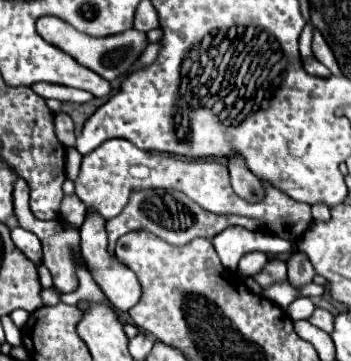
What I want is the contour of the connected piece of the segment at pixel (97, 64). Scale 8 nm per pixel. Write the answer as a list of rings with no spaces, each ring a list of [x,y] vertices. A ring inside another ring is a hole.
[[[40,17],[38,23],[36,23],[36,29],[38,33],[46,39],[46,41],[52,41],[56,47],[68,51],[78,63],[82,63],[84,67],[100,73],[104,79],[108,81],[114,81],[118,79],[120,75],[128,73],[128,69],[138,61],[138,57],[144,53],[144,49],[148,47],[148,37],[144,31],[138,31],[138,29],[128,29],[120,35],[112,35],[112,37],[102,37],[102,39],[94,39],[94,37],[88,37],[84,33],[78,33],[74,27],[70,27],[68,23],[64,23],[62,19],[56,19],[56,17]]]

